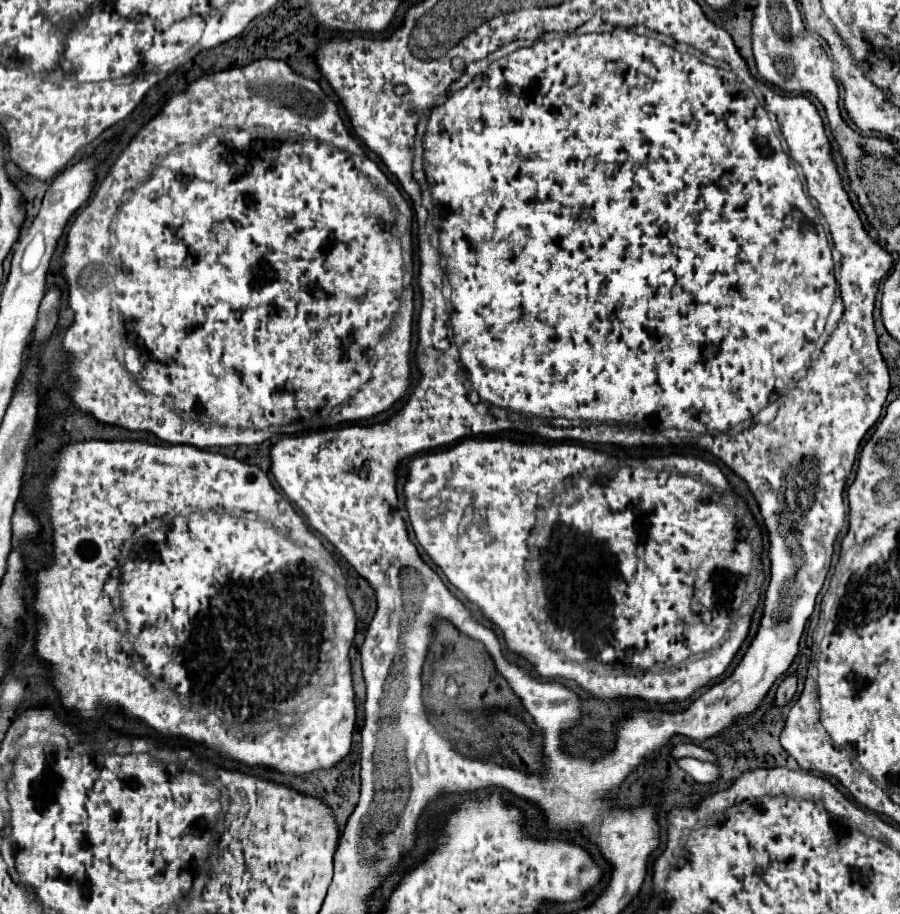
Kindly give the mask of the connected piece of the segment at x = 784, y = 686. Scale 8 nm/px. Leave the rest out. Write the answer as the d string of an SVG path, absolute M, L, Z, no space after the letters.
M788 676L780 686L778 686L778 692L776 692L776 704L778 706L786 706L796 694L796 676Z

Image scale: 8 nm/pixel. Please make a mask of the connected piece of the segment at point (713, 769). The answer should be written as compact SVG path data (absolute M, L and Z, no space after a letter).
M680 758L678 760L678 766L682 770L686 770L700 784L712 784L720 776L720 770L718 770L716 764L702 762L702 760L696 760L696 758Z

